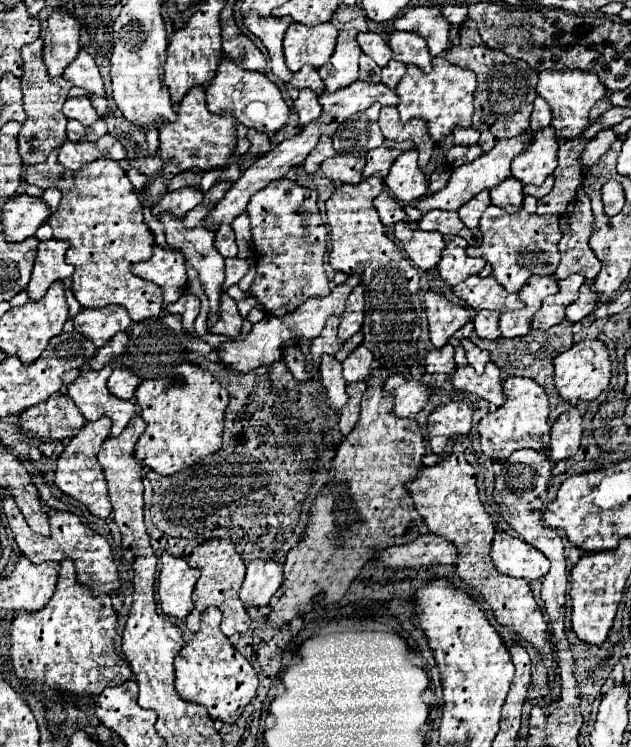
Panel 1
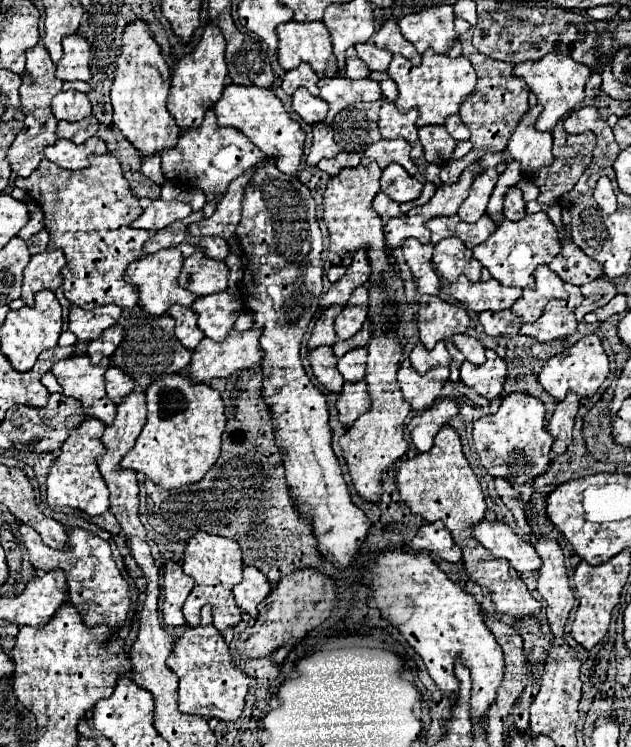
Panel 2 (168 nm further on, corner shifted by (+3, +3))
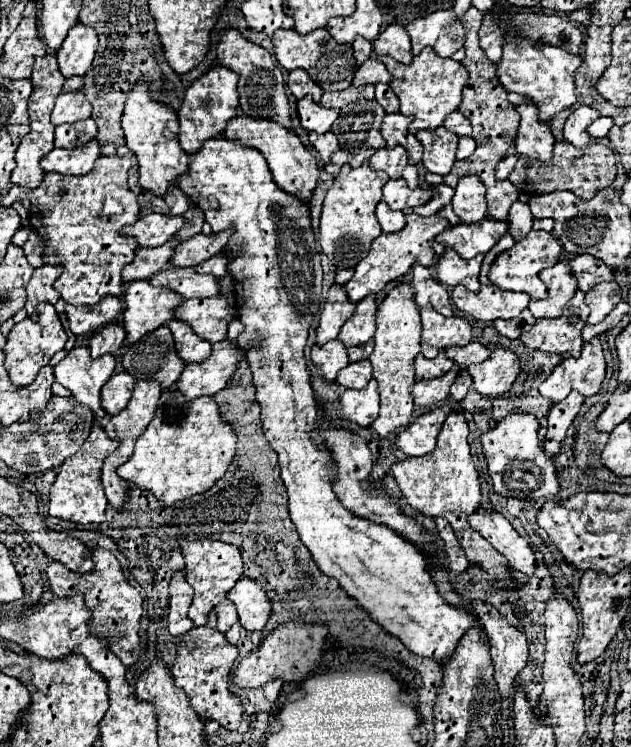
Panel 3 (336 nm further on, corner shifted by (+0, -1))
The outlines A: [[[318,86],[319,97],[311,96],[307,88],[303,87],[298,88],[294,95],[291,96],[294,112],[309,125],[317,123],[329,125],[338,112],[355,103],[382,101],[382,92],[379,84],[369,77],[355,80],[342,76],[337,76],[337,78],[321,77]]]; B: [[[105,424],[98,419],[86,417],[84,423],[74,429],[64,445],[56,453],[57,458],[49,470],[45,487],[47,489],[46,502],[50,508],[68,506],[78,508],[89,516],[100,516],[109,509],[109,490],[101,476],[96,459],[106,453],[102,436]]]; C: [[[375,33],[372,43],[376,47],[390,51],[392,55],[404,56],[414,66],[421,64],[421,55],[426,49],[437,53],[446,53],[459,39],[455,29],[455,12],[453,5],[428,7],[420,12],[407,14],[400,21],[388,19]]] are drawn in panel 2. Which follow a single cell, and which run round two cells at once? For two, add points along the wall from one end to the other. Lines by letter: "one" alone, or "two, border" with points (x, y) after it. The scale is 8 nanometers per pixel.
A: two, border (319, 97), (329, 106), (323, 119), (324, 122)
B: one
C: two, border (397, 21), (401, 35), (421, 54)

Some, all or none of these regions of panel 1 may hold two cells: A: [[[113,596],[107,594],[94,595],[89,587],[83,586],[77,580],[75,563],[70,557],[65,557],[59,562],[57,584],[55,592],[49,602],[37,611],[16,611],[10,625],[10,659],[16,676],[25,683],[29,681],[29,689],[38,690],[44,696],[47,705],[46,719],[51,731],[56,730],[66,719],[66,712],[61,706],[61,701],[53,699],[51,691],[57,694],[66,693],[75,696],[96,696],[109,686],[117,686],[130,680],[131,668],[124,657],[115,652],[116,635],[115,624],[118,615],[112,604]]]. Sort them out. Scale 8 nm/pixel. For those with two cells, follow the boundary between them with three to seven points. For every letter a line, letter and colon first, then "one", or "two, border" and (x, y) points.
A: one

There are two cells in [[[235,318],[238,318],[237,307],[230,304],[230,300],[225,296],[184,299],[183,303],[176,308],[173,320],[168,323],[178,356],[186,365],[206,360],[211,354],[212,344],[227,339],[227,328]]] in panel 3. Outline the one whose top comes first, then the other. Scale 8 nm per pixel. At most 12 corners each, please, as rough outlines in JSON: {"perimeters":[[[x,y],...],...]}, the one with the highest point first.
{"perimeters":[[[225,296],[184,299],[174,317],[203,340],[227,339],[238,318]],[[168,323],[175,349],[185,364],[206,360],[212,350],[189,324]]]}

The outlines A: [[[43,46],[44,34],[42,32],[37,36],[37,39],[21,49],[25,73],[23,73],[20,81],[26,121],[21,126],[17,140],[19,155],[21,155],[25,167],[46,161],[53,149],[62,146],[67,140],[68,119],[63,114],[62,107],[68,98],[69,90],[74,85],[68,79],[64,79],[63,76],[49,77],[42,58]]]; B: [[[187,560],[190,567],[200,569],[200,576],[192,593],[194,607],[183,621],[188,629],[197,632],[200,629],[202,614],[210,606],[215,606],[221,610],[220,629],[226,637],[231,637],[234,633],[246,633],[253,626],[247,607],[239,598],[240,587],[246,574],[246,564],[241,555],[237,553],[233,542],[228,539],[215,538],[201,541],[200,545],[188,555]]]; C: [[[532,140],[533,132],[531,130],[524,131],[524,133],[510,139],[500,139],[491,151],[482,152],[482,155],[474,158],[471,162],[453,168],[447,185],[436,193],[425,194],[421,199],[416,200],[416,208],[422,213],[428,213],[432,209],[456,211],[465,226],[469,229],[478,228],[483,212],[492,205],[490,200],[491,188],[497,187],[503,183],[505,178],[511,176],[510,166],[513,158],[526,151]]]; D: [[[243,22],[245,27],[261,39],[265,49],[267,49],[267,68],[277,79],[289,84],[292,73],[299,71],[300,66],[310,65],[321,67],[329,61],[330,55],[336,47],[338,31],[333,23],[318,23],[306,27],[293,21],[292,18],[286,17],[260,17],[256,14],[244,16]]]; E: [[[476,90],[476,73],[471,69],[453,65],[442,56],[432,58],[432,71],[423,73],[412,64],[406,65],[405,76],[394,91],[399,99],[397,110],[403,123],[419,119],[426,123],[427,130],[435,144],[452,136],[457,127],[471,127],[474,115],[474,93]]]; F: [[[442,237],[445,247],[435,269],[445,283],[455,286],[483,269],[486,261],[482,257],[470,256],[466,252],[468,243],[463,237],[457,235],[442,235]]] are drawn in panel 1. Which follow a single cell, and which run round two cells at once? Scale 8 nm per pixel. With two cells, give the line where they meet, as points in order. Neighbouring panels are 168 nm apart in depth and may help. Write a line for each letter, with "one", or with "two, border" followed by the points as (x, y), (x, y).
A: one
B: one
C: two, border (489, 190), (486, 188), (481, 190), (464, 202), (456, 212)
D: two, border (293, 21), (284, 32), (282, 40), (285, 64), (292, 72)
E: one
F: one

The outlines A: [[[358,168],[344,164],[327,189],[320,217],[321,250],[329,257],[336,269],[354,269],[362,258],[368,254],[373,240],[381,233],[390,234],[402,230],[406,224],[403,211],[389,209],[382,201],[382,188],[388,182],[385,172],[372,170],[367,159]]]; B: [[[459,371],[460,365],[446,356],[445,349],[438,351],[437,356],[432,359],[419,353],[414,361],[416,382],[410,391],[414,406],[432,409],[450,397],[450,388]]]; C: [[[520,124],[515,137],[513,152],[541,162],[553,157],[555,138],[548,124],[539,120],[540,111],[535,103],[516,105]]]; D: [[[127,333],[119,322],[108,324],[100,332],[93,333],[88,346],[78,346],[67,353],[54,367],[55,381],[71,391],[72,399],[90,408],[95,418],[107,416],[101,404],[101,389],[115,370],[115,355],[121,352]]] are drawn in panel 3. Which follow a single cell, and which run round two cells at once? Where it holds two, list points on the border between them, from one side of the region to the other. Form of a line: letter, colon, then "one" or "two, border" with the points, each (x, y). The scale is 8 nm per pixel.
A: two, border (381, 201), (375, 206), (375, 217), (382, 232)
B: two, border (454, 363), (443, 375), (416, 381)
C: one
D: two, border (88, 346), (89, 353), (94, 358), (105, 353), (111, 353), (114, 356)

